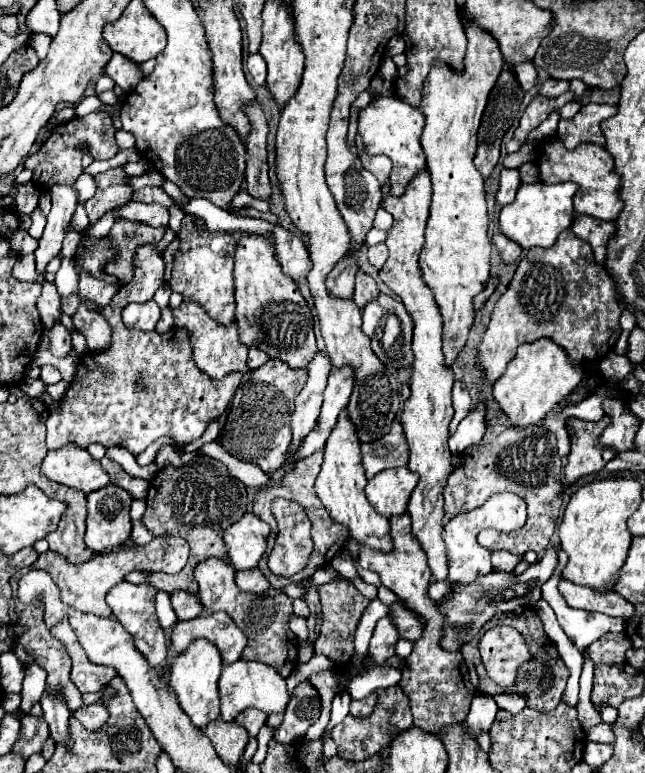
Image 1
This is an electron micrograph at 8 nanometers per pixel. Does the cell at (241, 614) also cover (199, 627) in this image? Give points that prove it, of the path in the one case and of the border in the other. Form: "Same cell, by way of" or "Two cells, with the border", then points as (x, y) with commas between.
Two cells, with the border (206, 612), (226, 612), (234, 620), (236, 626), (248, 637), (248, 643), (242, 652), (241, 659)

